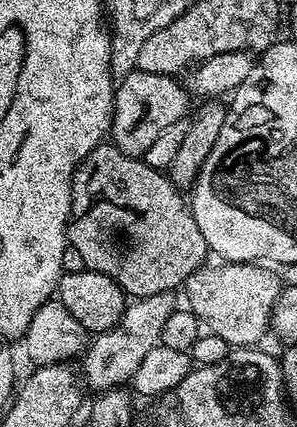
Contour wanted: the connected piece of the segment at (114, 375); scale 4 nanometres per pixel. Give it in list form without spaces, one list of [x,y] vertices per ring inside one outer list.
[[[174,292],[158,293],[132,300],[123,310],[122,319],[111,329],[98,334],[88,344],[81,357],[81,362],[83,361],[81,377],[88,390],[118,389],[130,382],[137,367],[141,367],[141,362],[145,360],[145,355],[149,355],[149,351],[153,351],[153,347],[159,344],[161,331],[165,331],[165,322],[177,308],[175,296]]]

